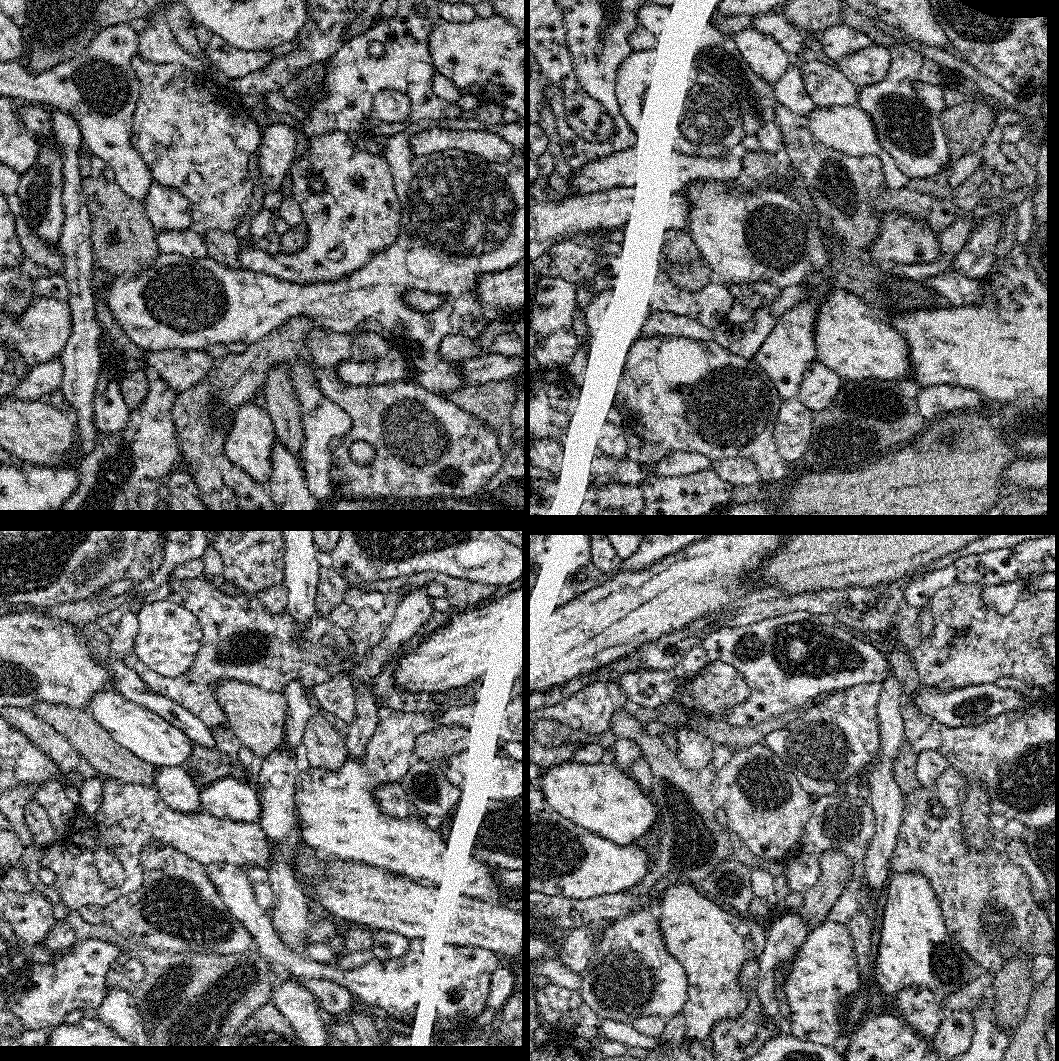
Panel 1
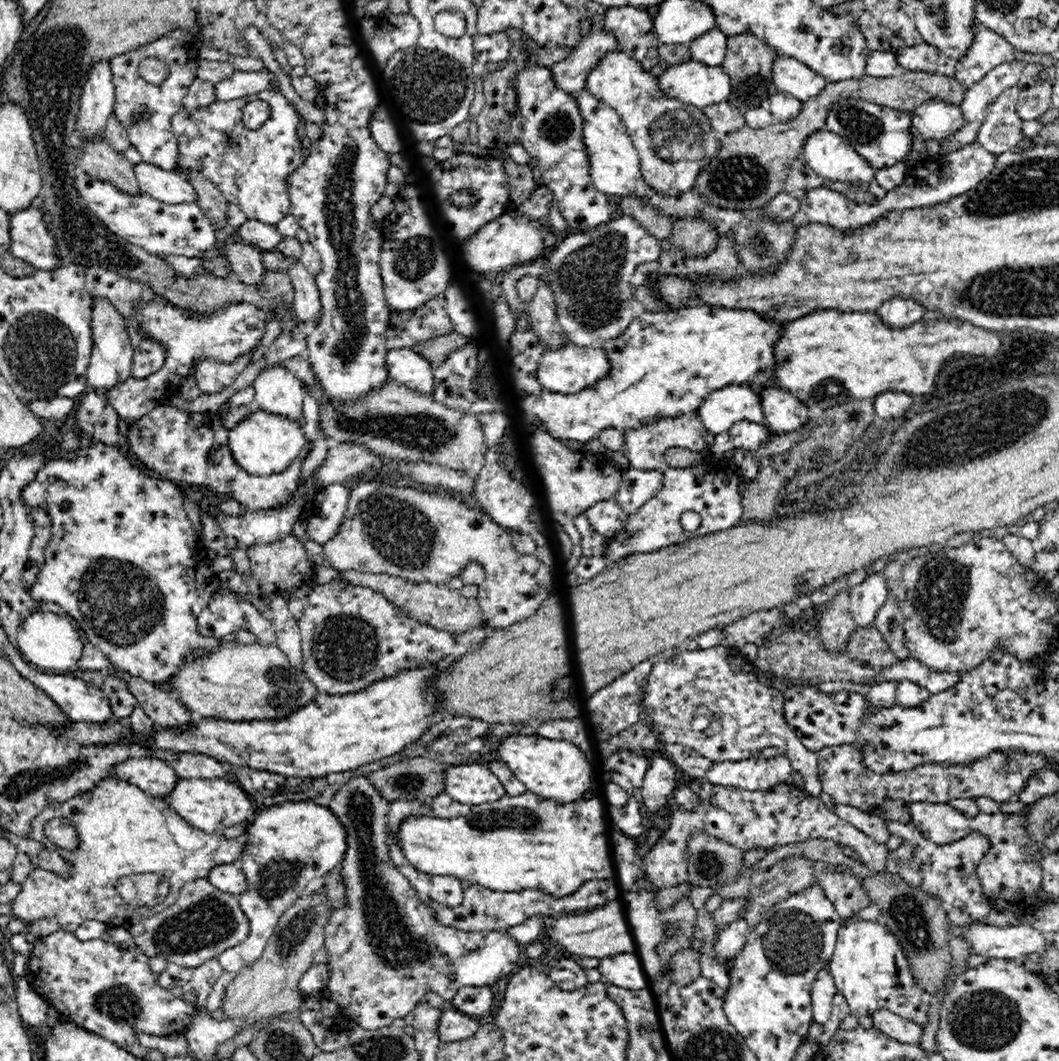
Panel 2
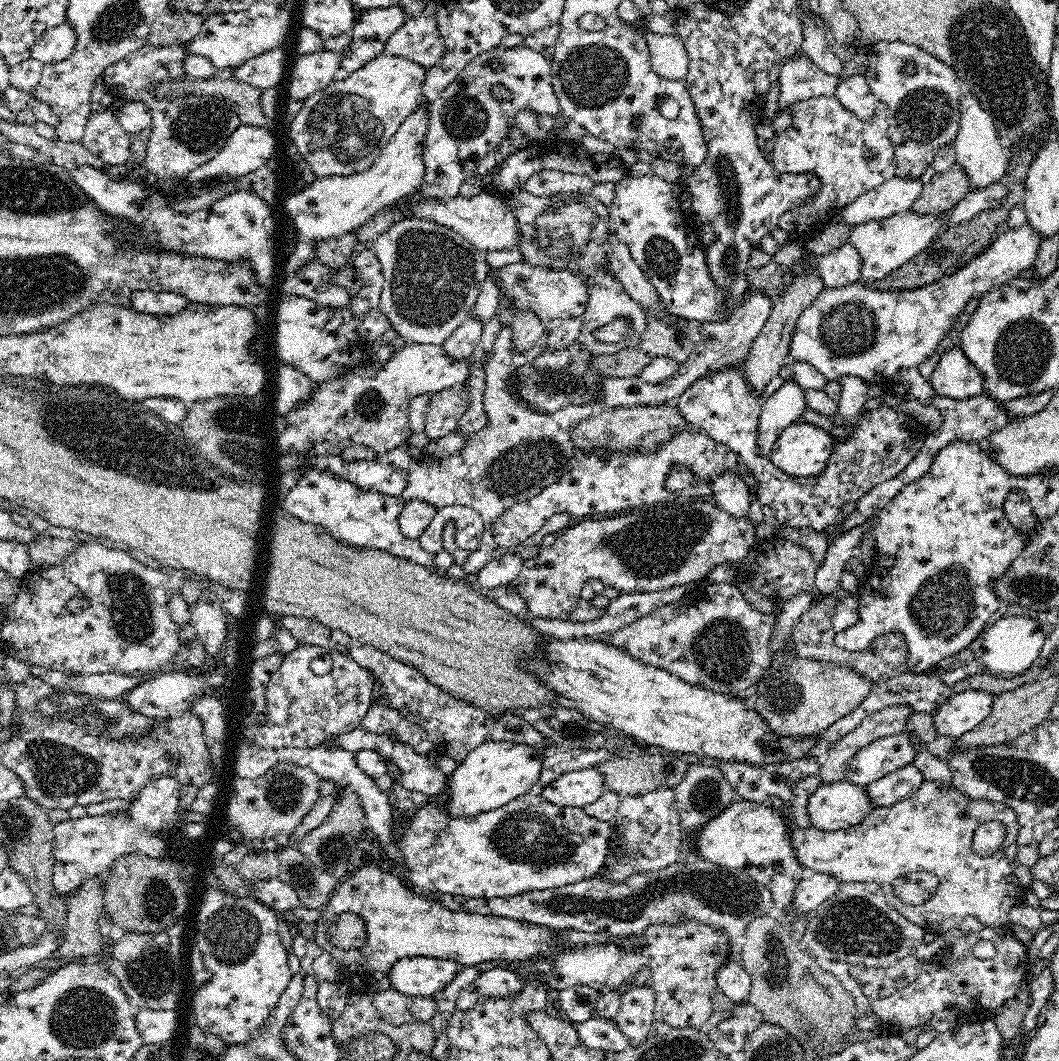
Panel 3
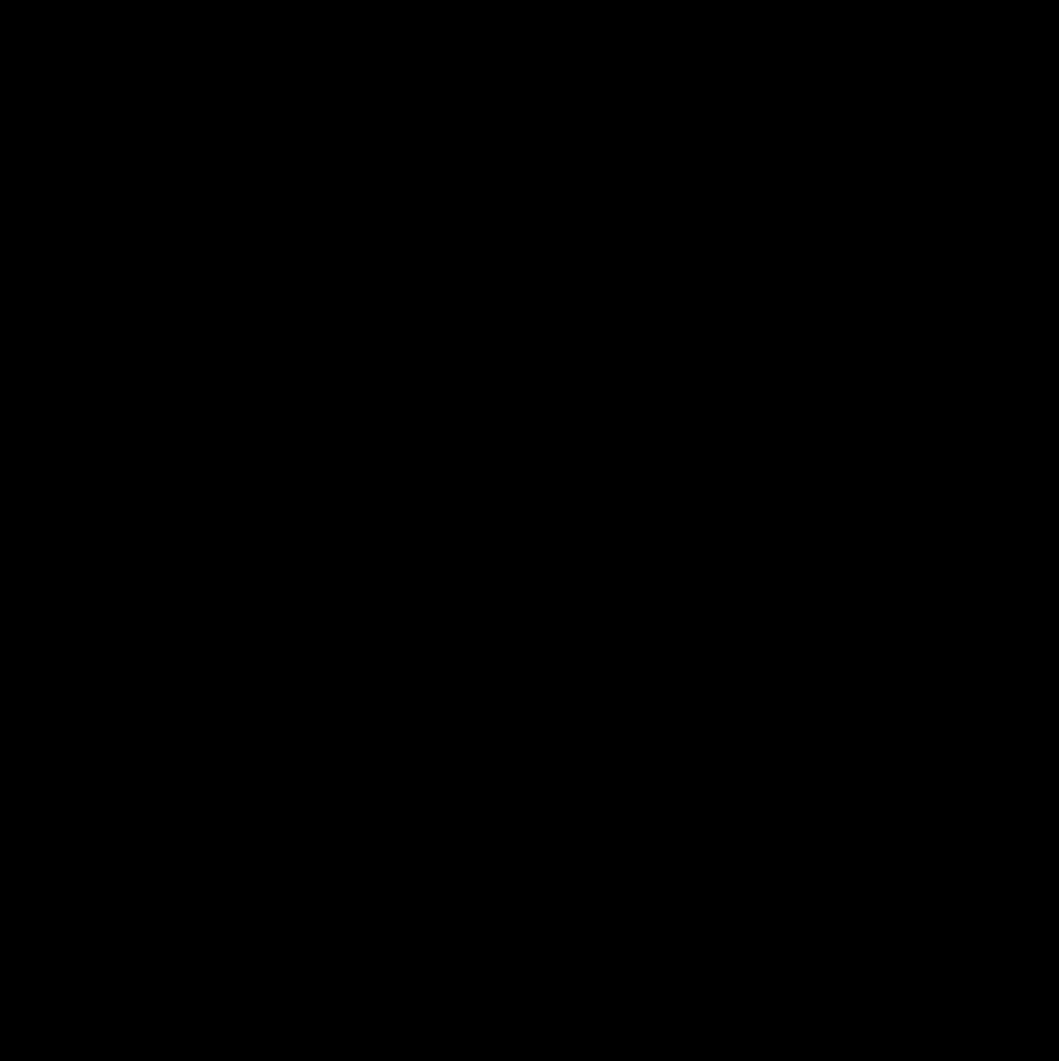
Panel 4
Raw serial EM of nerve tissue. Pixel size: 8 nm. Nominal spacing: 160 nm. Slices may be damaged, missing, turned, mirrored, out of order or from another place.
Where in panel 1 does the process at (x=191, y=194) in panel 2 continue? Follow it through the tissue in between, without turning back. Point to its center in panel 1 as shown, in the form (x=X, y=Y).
(x=170, y=212)

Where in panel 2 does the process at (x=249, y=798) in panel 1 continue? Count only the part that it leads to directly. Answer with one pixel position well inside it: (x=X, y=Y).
(x=214, y=806)

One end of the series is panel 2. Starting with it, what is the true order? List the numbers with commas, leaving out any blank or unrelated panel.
2, 3, 1

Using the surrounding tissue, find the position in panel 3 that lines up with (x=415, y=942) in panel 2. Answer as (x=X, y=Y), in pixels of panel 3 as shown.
(x=648, y=945)

